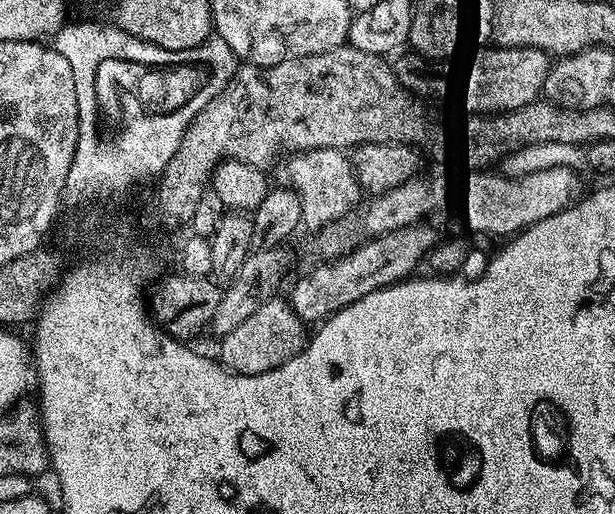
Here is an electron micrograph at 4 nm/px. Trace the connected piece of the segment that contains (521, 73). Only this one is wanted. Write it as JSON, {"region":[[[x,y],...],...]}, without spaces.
{"region":[[[495,47],[492,55],[486,57],[472,69],[467,77],[467,108],[471,113],[506,113],[521,110],[540,98],[539,90],[549,75],[549,56],[547,52],[532,47]]]}

